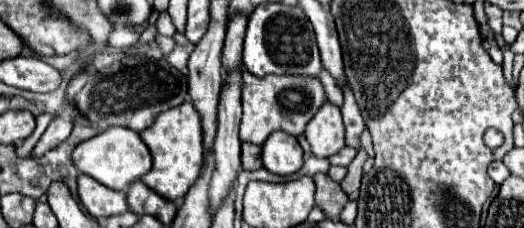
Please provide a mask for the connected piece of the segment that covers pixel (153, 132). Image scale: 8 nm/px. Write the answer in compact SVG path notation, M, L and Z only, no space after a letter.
M185 102L183 106L175 110L167 110L159 114L159 118L155 120L155 126L149 126L147 130L143 130L141 138L153 156L153 168L141 178L141 182L169 202L183 198L199 176L199 162L203 162L199 114L195 114L193 106Z

